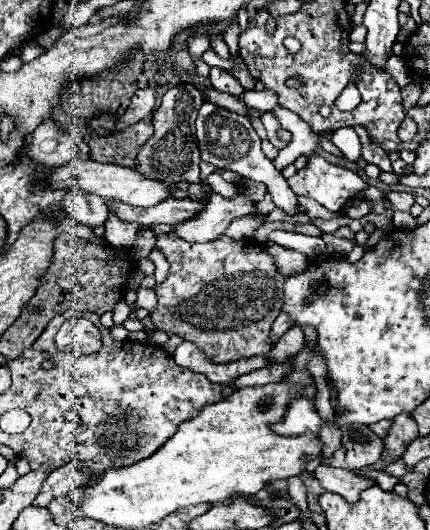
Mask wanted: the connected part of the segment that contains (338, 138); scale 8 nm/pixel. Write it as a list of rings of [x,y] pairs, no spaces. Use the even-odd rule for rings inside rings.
[[[339,128],[331,134],[331,142],[350,161],[356,162],[361,156],[361,142],[353,128]]]

